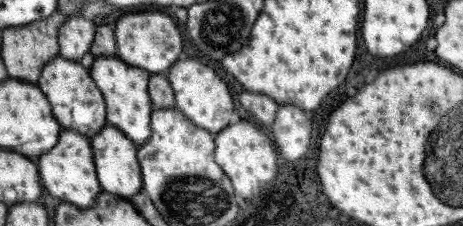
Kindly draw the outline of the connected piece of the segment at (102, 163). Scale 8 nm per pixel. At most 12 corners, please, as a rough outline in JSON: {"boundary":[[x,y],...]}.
{"boundary":[[106,124],[89,138],[102,191],[142,192],[138,146]]}

